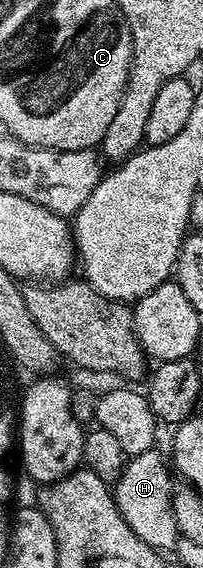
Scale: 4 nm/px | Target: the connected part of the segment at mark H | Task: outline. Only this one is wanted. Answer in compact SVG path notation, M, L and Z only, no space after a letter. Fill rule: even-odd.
M158 450L129 457L126 469L120 474L118 483L113 485L114 501L128 526L149 548L167 550L180 540L176 514L174 513L174 496L176 486L170 482L171 469L162 461Z

